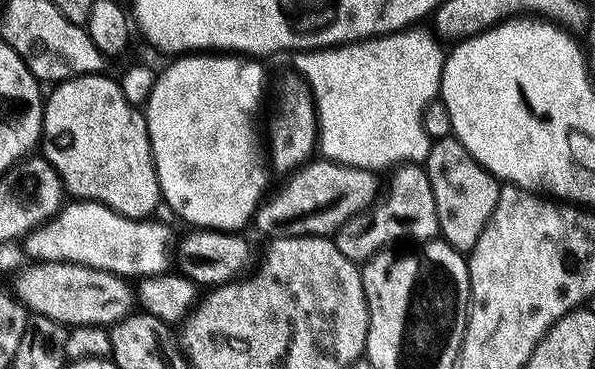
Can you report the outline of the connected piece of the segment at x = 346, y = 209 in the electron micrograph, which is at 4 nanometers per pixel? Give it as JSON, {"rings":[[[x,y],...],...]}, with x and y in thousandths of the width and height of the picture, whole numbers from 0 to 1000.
{"rings":[[[526,434],[486,482],[491,485],[459,537],[455,528],[439,556],[427,593],[427,623],[452,634],[449,642],[457,650],[563,640],[588,593],[630,558],[642,526],[640,474],[634,463],[578,450],[573,439]]]}

